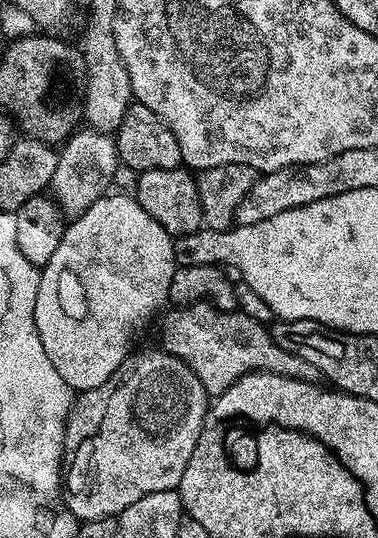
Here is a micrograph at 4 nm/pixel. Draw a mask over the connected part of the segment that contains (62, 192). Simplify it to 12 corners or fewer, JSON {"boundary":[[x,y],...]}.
{"boundary":[[77,129],[50,187],[65,215],[109,193],[121,165],[116,139]]}

